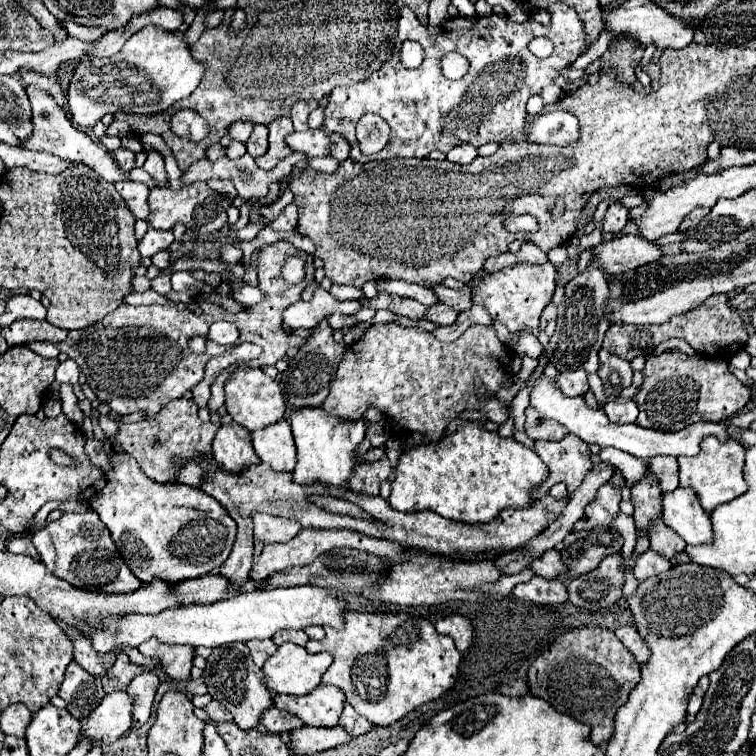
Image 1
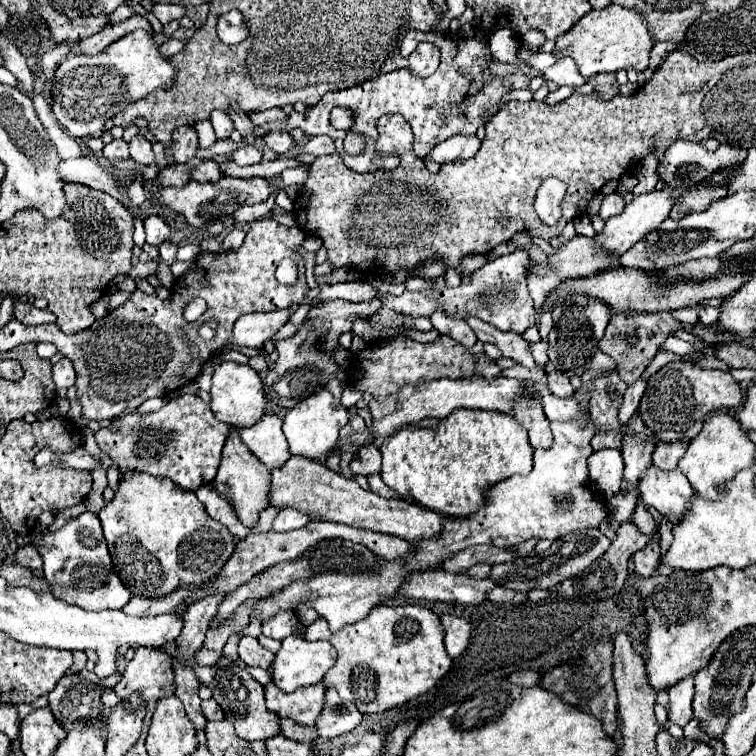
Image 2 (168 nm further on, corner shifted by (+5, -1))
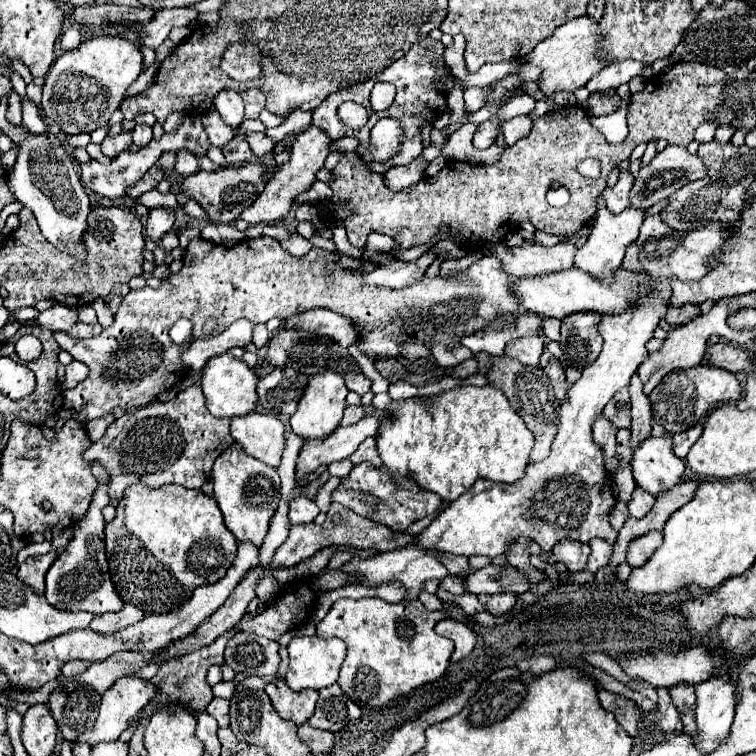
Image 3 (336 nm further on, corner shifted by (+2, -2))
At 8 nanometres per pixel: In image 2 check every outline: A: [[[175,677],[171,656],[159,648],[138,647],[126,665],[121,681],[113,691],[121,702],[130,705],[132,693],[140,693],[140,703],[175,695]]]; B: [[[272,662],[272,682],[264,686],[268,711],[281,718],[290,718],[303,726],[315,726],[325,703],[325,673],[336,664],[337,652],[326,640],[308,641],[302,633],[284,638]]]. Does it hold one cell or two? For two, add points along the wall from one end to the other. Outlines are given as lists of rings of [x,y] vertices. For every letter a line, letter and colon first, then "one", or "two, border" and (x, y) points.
A: one
B: two, border (272, 682), (285, 692), (291, 692), (308, 684), (322, 682)

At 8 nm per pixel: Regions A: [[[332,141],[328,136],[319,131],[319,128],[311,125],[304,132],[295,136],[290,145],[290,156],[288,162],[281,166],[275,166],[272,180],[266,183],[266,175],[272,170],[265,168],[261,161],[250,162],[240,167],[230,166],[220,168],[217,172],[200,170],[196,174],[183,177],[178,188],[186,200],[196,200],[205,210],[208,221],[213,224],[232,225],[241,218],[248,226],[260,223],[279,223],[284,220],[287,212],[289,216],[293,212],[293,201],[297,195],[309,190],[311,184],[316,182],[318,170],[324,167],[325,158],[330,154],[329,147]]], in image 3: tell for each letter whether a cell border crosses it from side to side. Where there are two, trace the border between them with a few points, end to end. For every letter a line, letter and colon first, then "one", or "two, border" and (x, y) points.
A: two, border (266, 183), (262, 191), (242, 210), (240, 217)

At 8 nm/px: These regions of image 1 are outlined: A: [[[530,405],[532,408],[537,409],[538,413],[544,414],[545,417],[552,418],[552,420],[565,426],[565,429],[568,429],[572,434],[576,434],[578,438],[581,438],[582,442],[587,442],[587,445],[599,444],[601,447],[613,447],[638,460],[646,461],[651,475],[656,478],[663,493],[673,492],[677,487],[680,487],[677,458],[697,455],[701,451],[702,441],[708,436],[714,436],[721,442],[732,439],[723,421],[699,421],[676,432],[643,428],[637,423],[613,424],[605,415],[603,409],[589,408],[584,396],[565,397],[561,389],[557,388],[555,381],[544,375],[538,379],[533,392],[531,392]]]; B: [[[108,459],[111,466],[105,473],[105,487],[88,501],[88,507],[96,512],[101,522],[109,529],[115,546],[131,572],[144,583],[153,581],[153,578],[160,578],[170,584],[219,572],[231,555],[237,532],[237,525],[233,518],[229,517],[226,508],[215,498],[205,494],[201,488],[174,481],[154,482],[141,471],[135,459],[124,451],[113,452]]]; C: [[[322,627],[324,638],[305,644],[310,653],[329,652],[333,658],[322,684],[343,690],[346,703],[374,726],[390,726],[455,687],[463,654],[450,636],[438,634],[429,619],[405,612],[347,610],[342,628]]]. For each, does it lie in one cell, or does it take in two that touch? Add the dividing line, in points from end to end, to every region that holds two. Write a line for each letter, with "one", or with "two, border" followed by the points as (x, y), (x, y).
A: two, border (676, 458), (673, 455), (655, 455), (647, 462)
B: one
C: one

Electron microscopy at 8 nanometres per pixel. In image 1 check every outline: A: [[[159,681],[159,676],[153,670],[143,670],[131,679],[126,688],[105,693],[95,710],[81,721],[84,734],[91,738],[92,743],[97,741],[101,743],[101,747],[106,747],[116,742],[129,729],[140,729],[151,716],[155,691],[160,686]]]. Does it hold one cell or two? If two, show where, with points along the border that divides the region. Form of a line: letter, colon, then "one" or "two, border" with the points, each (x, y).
A: two, border (126, 687), (132, 700), (133, 720), (131, 728)

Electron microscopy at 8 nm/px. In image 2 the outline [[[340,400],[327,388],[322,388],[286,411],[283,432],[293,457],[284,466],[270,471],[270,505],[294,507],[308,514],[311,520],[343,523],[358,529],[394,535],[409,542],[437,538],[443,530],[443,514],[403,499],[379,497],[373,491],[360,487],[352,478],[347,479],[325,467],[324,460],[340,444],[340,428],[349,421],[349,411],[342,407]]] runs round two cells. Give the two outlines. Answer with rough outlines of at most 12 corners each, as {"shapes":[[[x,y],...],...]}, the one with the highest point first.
{"shapes":[[[327,388],[286,411],[290,454],[324,462],[349,421]],[[323,462],[270,471],[270,505],[409,542],[443,514],[379,497]]]}

